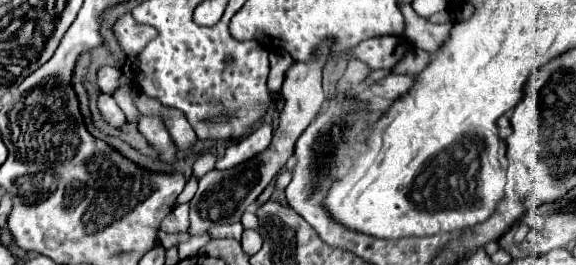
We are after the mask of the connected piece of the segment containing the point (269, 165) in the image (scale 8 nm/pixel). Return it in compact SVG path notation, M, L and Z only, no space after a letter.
M322 47L318 51L318 57L316 59L312 59L308 63L296 61L288 69L286 81L282 85L282 95L286 99L286 105L284 105L284 111L280 115L280 127L274 131L272 145L264 153L248 159L246 163L242 163L242 165L238 165L234 169L228 169L228 171L214 169L214 171L206 173L200 179L198 191L196 191L194 199L190 201L192 209L190 209L190 227L188 227L188 233L192 237L198 237L198 235L208 233L208 229L212 225L240 221L240 217L246 211L246 207L256 201L256 197L268 187L268 183L278 175L278 171L294 155L294 145L296 145L298 137L312 123L312 119L318 115L322 103L326 101L326 97L322 93L322 67L326 63L326 57L328 57L328 49Z

